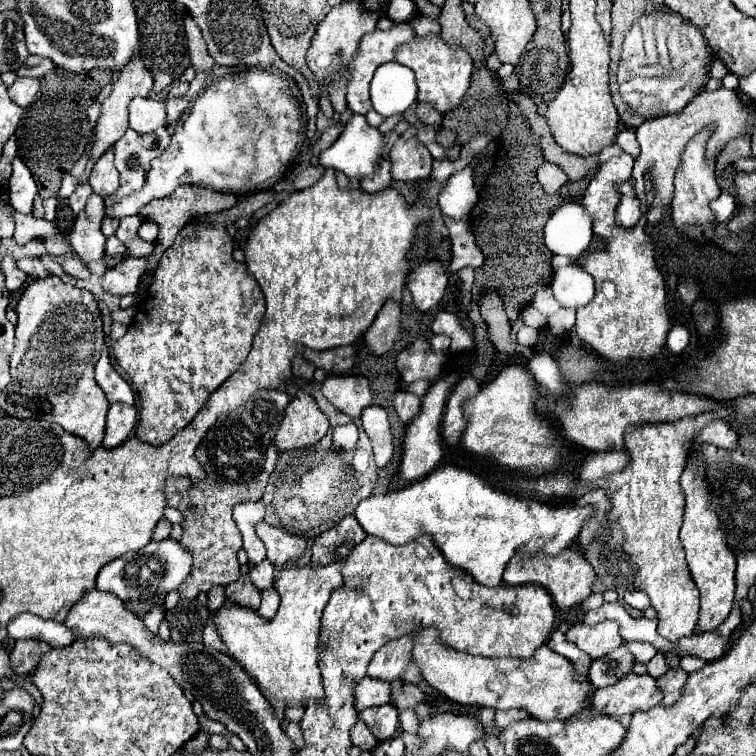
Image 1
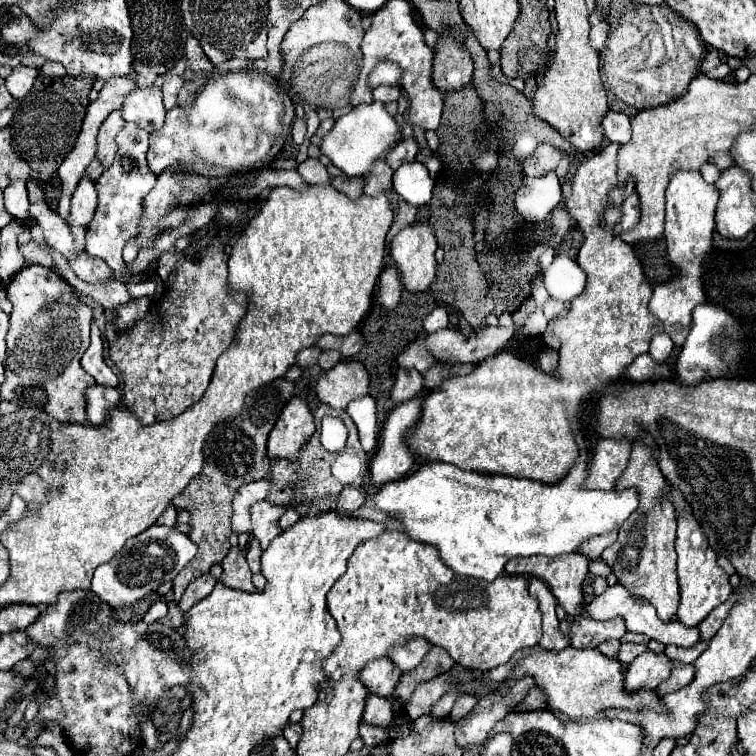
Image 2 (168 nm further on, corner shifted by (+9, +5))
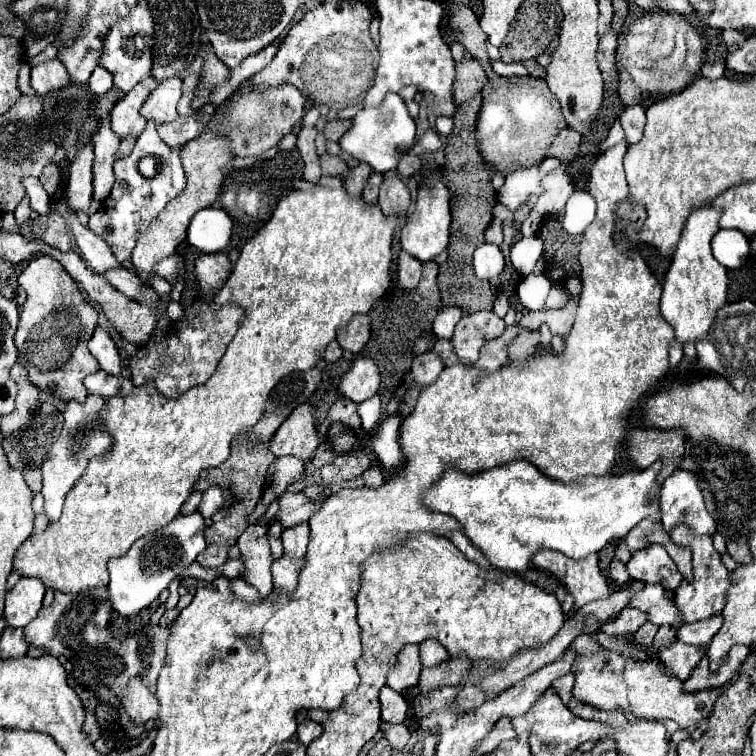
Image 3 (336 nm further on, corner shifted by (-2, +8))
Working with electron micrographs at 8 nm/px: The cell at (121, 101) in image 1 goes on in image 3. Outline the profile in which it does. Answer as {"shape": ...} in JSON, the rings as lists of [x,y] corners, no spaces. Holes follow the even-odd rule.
{"shape":[[[87,144],[77,158],[71,162],[69,168],[69,186],[67,186],[67,204],[71,210],[89,210],[91,206],[91,194],[93,194],[93,174],[91,174],[91,164],[93,164],[93,144]]]}

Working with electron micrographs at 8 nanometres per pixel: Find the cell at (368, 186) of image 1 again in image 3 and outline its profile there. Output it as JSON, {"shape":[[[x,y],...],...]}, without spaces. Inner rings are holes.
{"shape":[[[391,174],[383,180],[379,192],[379,206],[385,214],[389,212],[403,214],[409,208],[409,188],[399,178],[399,174]]]}

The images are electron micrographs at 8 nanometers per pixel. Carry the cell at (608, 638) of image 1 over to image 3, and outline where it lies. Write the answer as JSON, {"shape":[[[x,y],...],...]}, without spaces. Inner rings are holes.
{"shape":[[[623,608],[617,618],[605,622],[603,628],[599,628],[599,630],[603,630],[605,634],[615,634],[615,636],[631,636],[645,622],[647,622],[645,612],[635,610],[635,608]]]}

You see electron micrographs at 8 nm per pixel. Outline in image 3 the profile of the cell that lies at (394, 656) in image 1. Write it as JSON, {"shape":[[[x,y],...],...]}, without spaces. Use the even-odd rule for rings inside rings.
{"shape":[[[425,640],[419,644],[419,656],[421,656],[421,664],[423,666],[437,666],[443,660],[449,658],[447,650],[441,648],[441,644],[437,640]]]}

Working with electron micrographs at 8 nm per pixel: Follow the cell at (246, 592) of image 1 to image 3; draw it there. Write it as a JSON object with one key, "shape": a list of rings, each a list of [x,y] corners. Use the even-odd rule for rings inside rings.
{"shape":[[[261,524],[249,526],[237,540],[237,548],[241,550],[243,572],[241,578],[253,586],[261,596],[269,596],[273,592],[271,584],[271,550],[267,542],[267,528]]]}

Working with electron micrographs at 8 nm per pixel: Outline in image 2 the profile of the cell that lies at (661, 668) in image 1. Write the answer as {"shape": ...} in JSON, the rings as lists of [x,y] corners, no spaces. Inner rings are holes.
{"shape":[[[622,643],[620,651],[618,651],[618,661],[622,661],[624,665],[630,665],[640,653],[644,653],[648,647],[646,645],[632,645],[632,643]]]}

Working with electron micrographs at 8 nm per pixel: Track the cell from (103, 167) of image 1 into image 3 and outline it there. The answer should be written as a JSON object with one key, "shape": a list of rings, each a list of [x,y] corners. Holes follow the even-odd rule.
{"shape":[[[137,84],[129,94],[125,94],[119,104],[111,110],[111,128],[119,140],[123,138],[139,138],[139,132],[143,132],[147,120],[139,114],[141,104],[149,96],[149,90],[143,84]]]}

